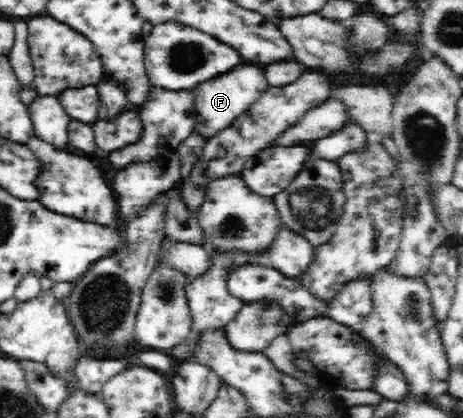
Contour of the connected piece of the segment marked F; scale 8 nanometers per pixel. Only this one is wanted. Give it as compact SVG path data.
M260 64L237 66L235 70L219 76L211 82L203 82L203 86L197 86L194 89L198 106L198 121L195 131L200 132L207 140L211 136L215 136L219 130L227 128L239 114L249 110L250 106L269 88L263 66Z

